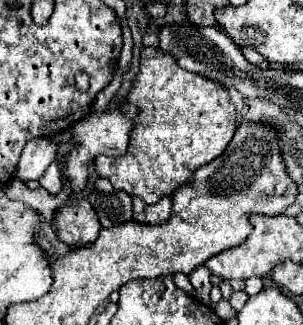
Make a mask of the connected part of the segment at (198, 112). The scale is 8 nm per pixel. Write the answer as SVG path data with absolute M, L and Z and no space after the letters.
M156 47L142 49L140 71L122 103L138 109L132 119L128 151L114 159L100 155L94 161L96 173L148 205L158 203L162 195L172 195L178 185L190 181L198 167L226 149L236 131L236 113L228 91L210 79L188 73Z

